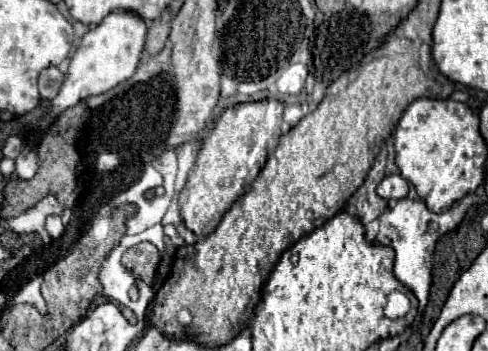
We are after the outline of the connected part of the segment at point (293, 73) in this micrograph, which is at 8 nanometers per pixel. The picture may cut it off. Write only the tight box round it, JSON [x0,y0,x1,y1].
[278,63,308,95]

